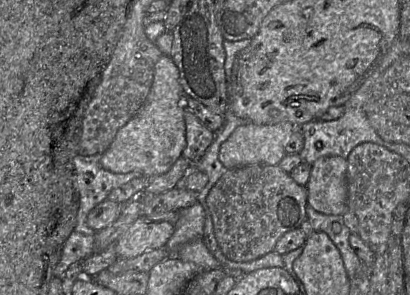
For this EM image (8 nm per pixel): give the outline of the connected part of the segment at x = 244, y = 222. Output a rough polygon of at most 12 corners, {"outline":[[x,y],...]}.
{"outline":[[279,165],[227,169],[205,203],[222,253],[250,262],[307,218]]}

